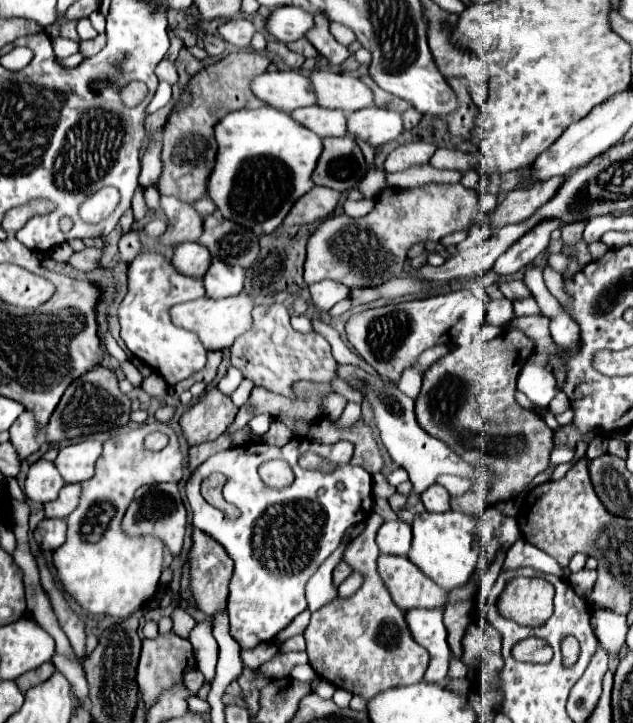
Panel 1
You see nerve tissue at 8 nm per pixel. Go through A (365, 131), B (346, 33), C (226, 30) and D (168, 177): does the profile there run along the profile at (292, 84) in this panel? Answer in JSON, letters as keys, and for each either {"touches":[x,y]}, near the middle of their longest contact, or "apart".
{"A":"apart","B":"apart","C":"apart","D":{"touches":[251,87]}}

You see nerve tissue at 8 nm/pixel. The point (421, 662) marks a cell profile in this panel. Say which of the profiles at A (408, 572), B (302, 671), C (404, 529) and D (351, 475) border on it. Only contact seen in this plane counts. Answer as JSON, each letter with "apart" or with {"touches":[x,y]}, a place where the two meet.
{"A":{"touches":[385,586]},"B":{"touches":[313,670]},"C":{"touches":[375,538]},"D":{"touches":[366,516]}}

